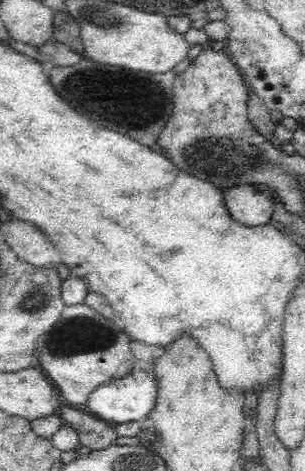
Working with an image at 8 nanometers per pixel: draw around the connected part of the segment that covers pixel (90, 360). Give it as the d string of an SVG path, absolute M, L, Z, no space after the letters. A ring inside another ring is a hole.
M79 304L65 306L59 321L37 338L36 351L43 374L67 405L87 405L89 394L97 387L122 378L135 368L130 348L131 337L116 319L107 319L93 308Z

